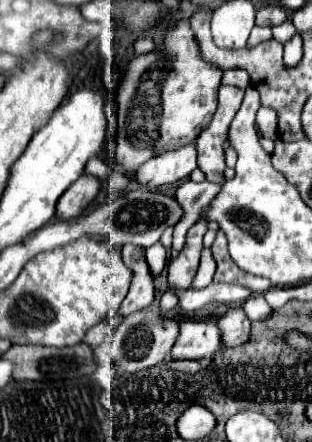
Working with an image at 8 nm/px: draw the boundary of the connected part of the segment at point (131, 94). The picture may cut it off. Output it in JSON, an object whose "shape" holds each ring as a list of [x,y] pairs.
{"shape":[[[182,20],[178,28],[166,32],[160,50],[142,54],[126,64],[124,82],[116,92],[118,132],[110,152],[114,160],[126,172],[136,172],[156,154],[194,142],[212,122],[220,78],[222,72],[196,54],[190,22]]]}

